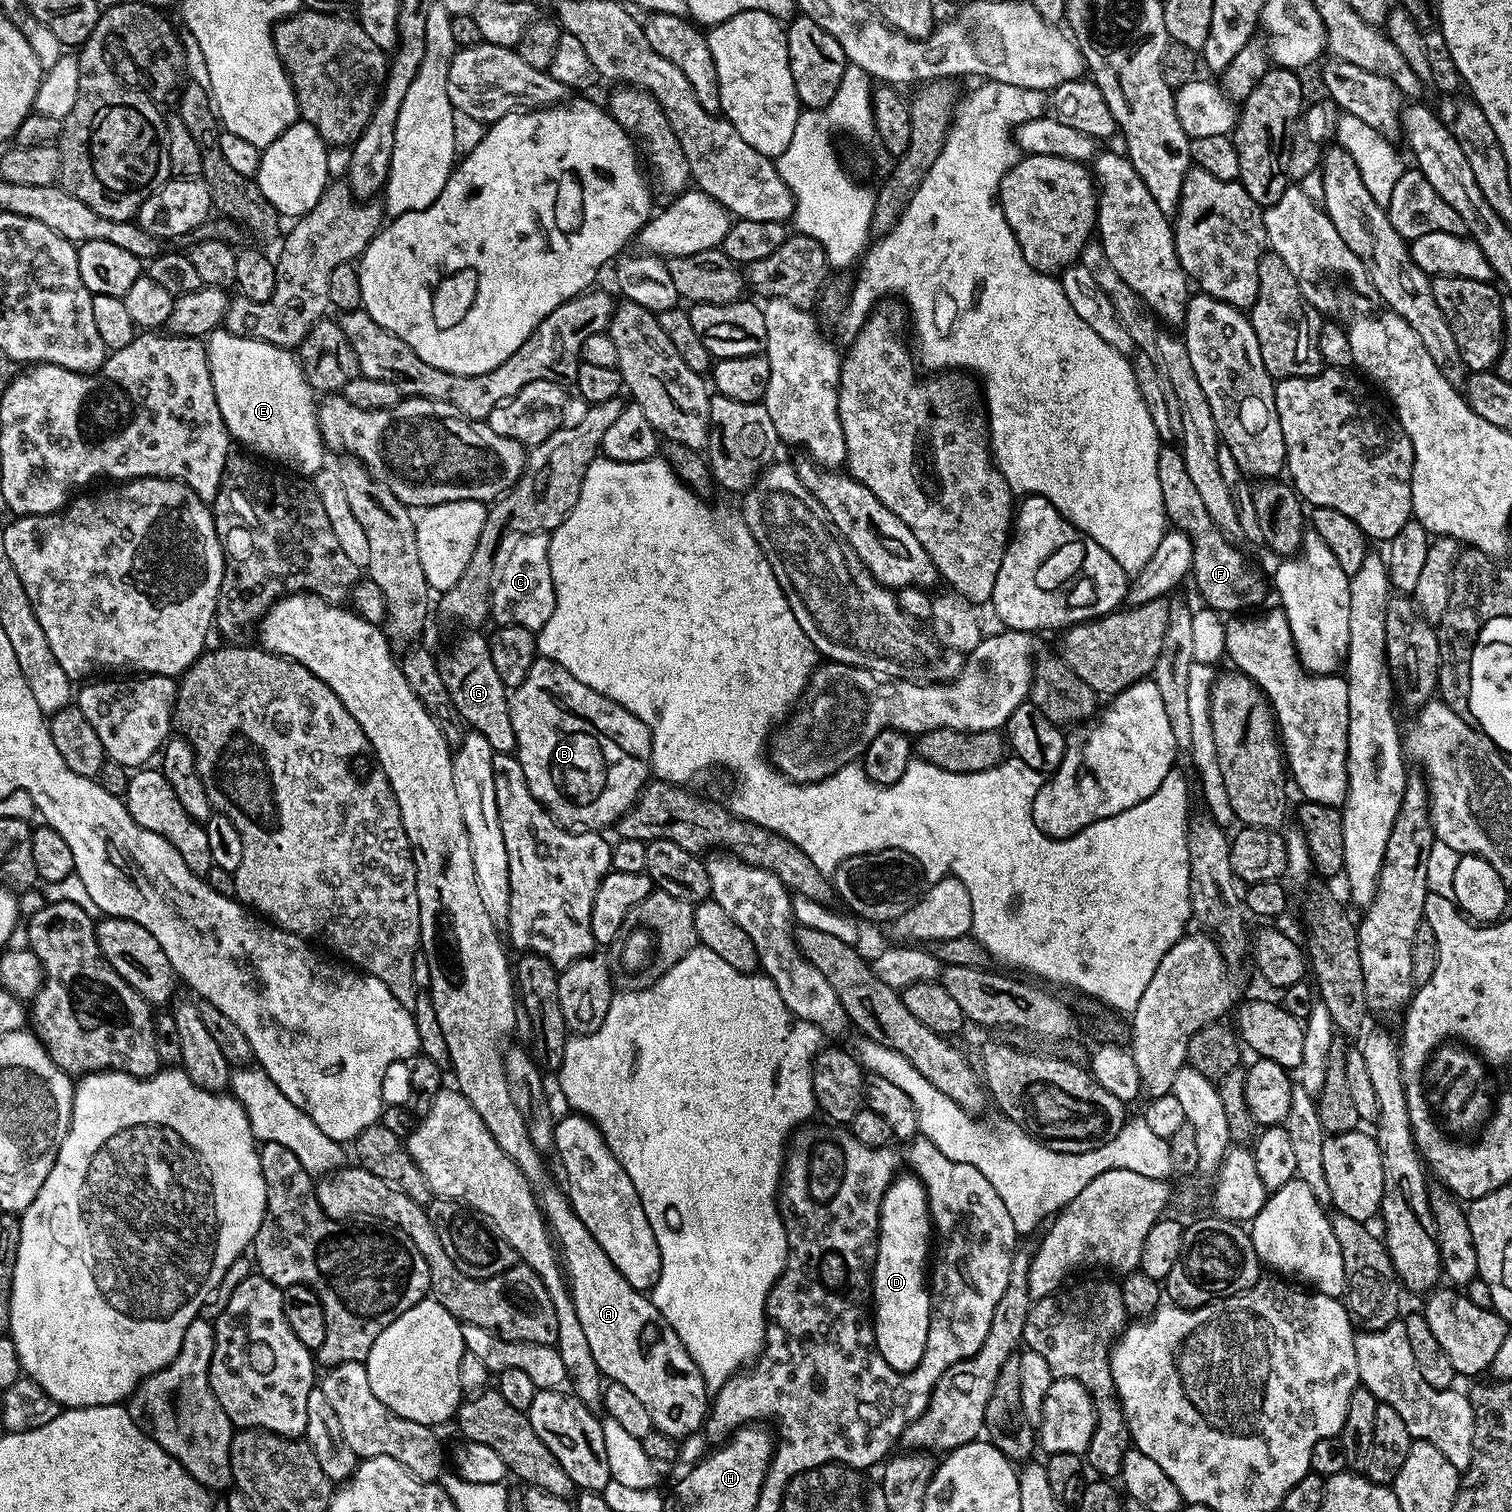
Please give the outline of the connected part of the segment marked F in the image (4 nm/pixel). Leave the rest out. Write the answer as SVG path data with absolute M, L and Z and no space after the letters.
M1174 446L1161 447L1158 457L1158 480L1163 506L1169 523L1185 533L1193 548L1191 575L1207 607L1221 614L1236 614L1244 606L1260 603L1264 588L1259 576L1248 566L1231 539L1221 531L1202 504L1198 490L1186 471L1183 453Z

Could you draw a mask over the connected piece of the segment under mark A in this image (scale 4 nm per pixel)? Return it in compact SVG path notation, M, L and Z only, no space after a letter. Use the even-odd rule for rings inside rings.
M556 1188L539 1189L538 1199L541 1211L558 1241L574 1310L578 1314L578 1322L582 1322L586 1342L590 1342L590 1354L594 1354L594 1362L598 1362L601 1376L626 1386L646 1406L655 1431L664 1432L673 1438L685 1438L699 1433L710 1411L710 1393L694 1358L690 1358L678 1334L669 1326L666 1318L662 1318L651 1299L645 1293L634 1290L634 1286L630 1286L630 1282L626 1282L626 1278L622 1278L622 1274L614 1270L614 1262L610 1262L610 1258L606 1258L606 1250L602 1250L598 1242L594 1242L594 1234L590 1234L590 1230L582 1226L582 1218L574 1214L572 1203L561 1189L560 1192Z

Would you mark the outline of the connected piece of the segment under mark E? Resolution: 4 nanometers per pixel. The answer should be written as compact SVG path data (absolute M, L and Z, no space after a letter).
M217 330L207 337L206 347L208 349L208 365L210 366L210 378L214 382L214 398L218 398L218 410L222 414L224 424L228 428L228 435L233 441L241 440L248 449L257 457L265 458L269 456L281 469L287 470L289 473L305 478L311 478L317 471L325 467L324 452L326 453L326 445L324 435L320 433L320 417L318 415L318 400L314 395L314 390L306 382L304 371L300 369L300 361L289 349L279 348L273 344L267 344L265 340L252 340L249 336L235 336L227 330Z

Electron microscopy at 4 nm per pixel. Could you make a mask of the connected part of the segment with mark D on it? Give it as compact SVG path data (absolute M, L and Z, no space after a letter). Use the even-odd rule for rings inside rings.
M914 1174L907 1175L893 1179L880 1203L880 1235L876 1241L876 1258L872 1265L871 1303L874 1305L876 1348L895 1372L913 1372L922 1362L922 1354L928 1349L930 1314L934 1303L930 1288L924 1285L926 1265L930 1260L928 1239L934 1236L932 1218L928 1215L928 1195L924 1184Z

